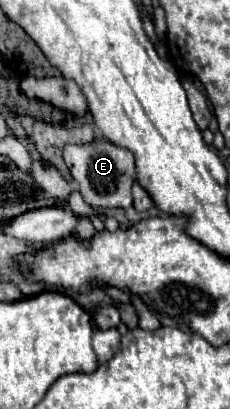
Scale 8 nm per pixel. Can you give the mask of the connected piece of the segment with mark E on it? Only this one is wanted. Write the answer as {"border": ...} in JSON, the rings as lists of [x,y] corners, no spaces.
{"border":[[[95,138],[89,144],[65,144],[65,164],[83,196],[93,208],[129,208],[133,206],[131,186],[135,182],[135,160],[125,148],[115,146],[105,138]]]}

